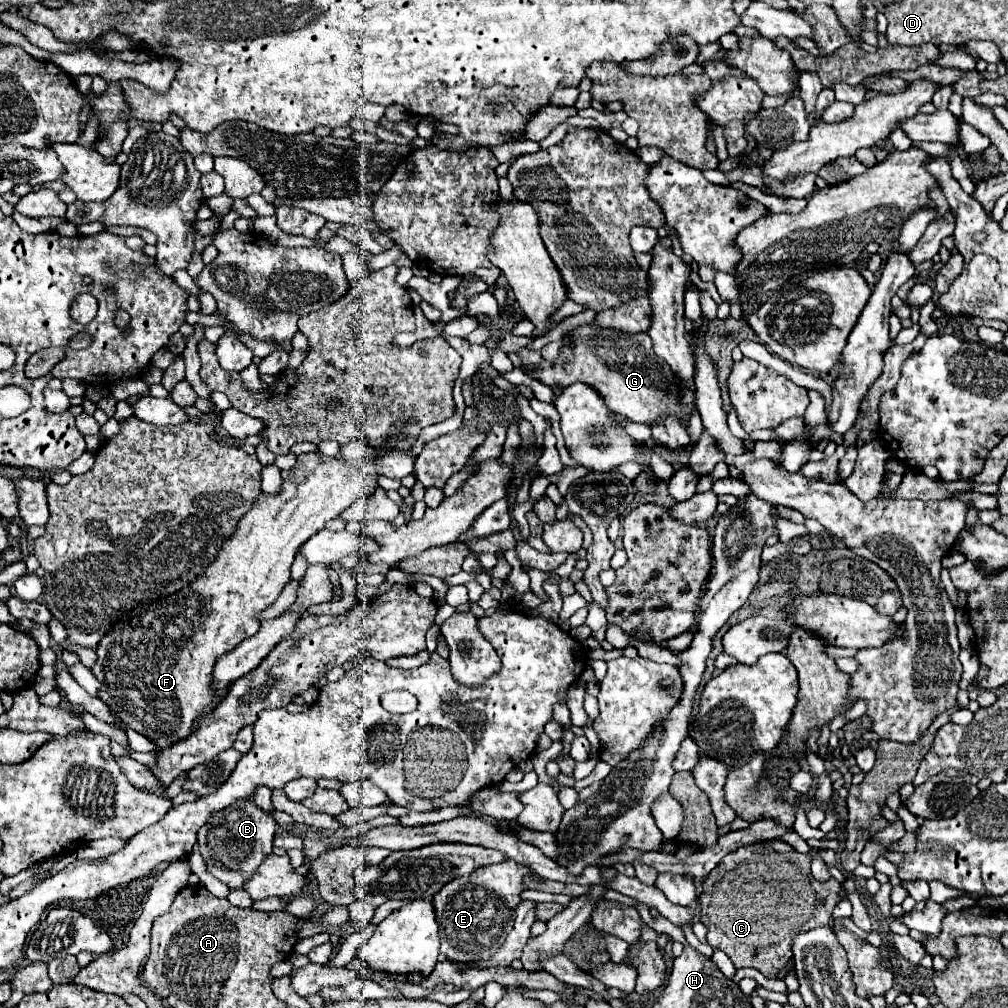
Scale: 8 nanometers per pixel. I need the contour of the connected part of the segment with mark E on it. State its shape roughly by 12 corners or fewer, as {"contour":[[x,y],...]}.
{"contour":[[481,866],[433,896],[441,954],[487,960],[533,870]]}

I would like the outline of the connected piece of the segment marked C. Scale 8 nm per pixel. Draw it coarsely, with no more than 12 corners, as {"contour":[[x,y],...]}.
{"contour":[[789,844],[743,846],[705,878],[701,924],[767,978],[827,926],[841,884]]}

